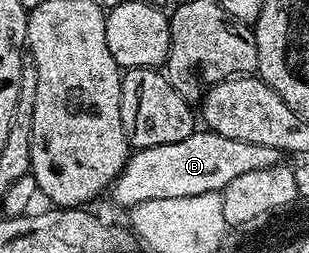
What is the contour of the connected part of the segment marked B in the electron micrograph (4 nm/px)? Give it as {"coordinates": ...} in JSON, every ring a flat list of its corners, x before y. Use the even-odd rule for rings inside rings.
{"coordinates":[[196,129,184,137,184,141,175,141,173,145,137,148,126,160,108,195,123,209,129,209,144,201,164,197,196,197,200,193,213,191,221,193,243,173,256,173,256,169,279,166,283,159,280,148,224,137,209,129]]}

